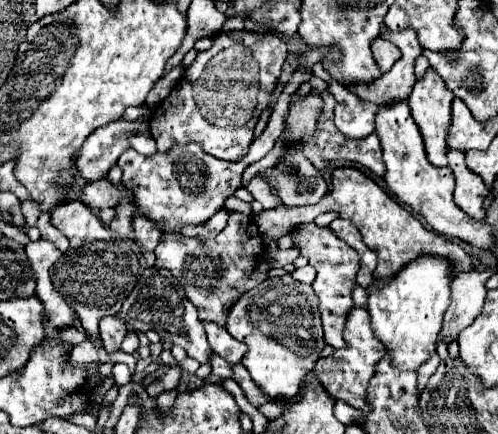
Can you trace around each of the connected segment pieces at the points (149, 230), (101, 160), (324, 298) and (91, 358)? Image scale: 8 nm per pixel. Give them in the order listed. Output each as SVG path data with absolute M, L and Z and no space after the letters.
M141 215L133 217L133 235L135 235L135 245L145 247L149 251L153 251L161 239L161 231L157 223Z
M113 121L111 125L105 125L97 131L93 131L87 141L77 151L75 165L85 181L97 181L107 175L107 171L117 163L119 155L129 147L127 133L129 131L141 131L149 133L147 123L135 123L135 121Z
M305 223L299 227L295 235L295 245L301 249L301 255L307 253L309 265L315 267L317 277L313 281L313 291L319 297L319 313L323 321L323 331L325 331L325 343L331 345L333 349L345 347L343 341L343 325L349 309L353 307L351 291L355 285L355 275L359 271L359 255L341 239L337 239L329 227L317 227L315 223Z
M83 341L83 343L75 345L71 351L73 367L85 367L91 363L107 363L107 361L109 361L109 355L103 349L95 347L91 341Z

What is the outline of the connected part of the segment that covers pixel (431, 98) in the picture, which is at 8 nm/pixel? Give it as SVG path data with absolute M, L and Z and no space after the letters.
M431 67L427 69L427 73L417 79L417 83L413 85L413 91L409 95L409 107L413 113L413 119L417 121L417 127L423 135L425 141L425 151L429 155L429 161L437 167L445 167L447 165L447 129L451 125L451 101L453 101L453 93L445 87L443 79L437 75L437 71L433 71Z

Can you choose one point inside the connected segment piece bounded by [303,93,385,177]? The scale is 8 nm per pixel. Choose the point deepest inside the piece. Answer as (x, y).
(328, 144)

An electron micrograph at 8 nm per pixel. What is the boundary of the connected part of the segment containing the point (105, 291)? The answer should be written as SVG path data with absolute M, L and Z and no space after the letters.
M65 201L51 213L51 223L69 239L69 249L51 267L51 281L57 293L73 307L89 335L99 337L99 319L117 315L121 303L137 283L139 261L129 243L115 237L103 221L81 201Z

